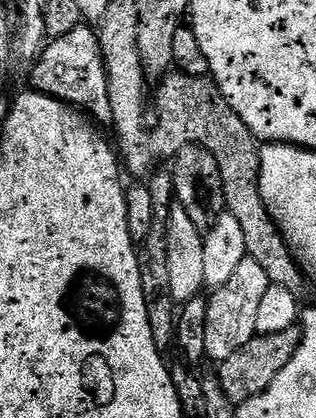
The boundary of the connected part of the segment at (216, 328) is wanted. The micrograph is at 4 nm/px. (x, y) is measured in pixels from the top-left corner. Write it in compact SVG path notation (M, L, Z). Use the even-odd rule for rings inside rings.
M244 257L242 263L234 270L234 275L215 290L216 294L208 297L208 314L206 315L206 357L210 362L219 363L230 359L234 351L242 351L252 337L257 336L258 306L262 295L266 295L270 282L266 271L252 257Z

